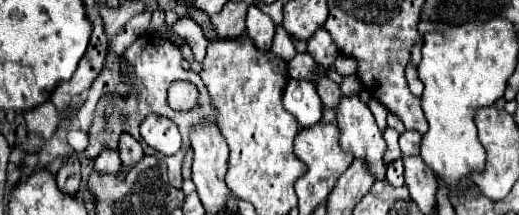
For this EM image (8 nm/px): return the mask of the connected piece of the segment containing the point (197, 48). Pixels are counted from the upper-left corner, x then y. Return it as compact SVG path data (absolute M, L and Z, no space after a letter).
M180 17L180 21L178 21L174 27L168 27L168 25L166 25L160 33L162 33L164 37L168 37L168 33L176 33L176 35L184 37L184 39L188 41L188 45L192 47L194 57L196 57L198 61L202 61L202 59L206 57L208 39L204 37L202 27L200 27L196 21L192 21L190 17Z

